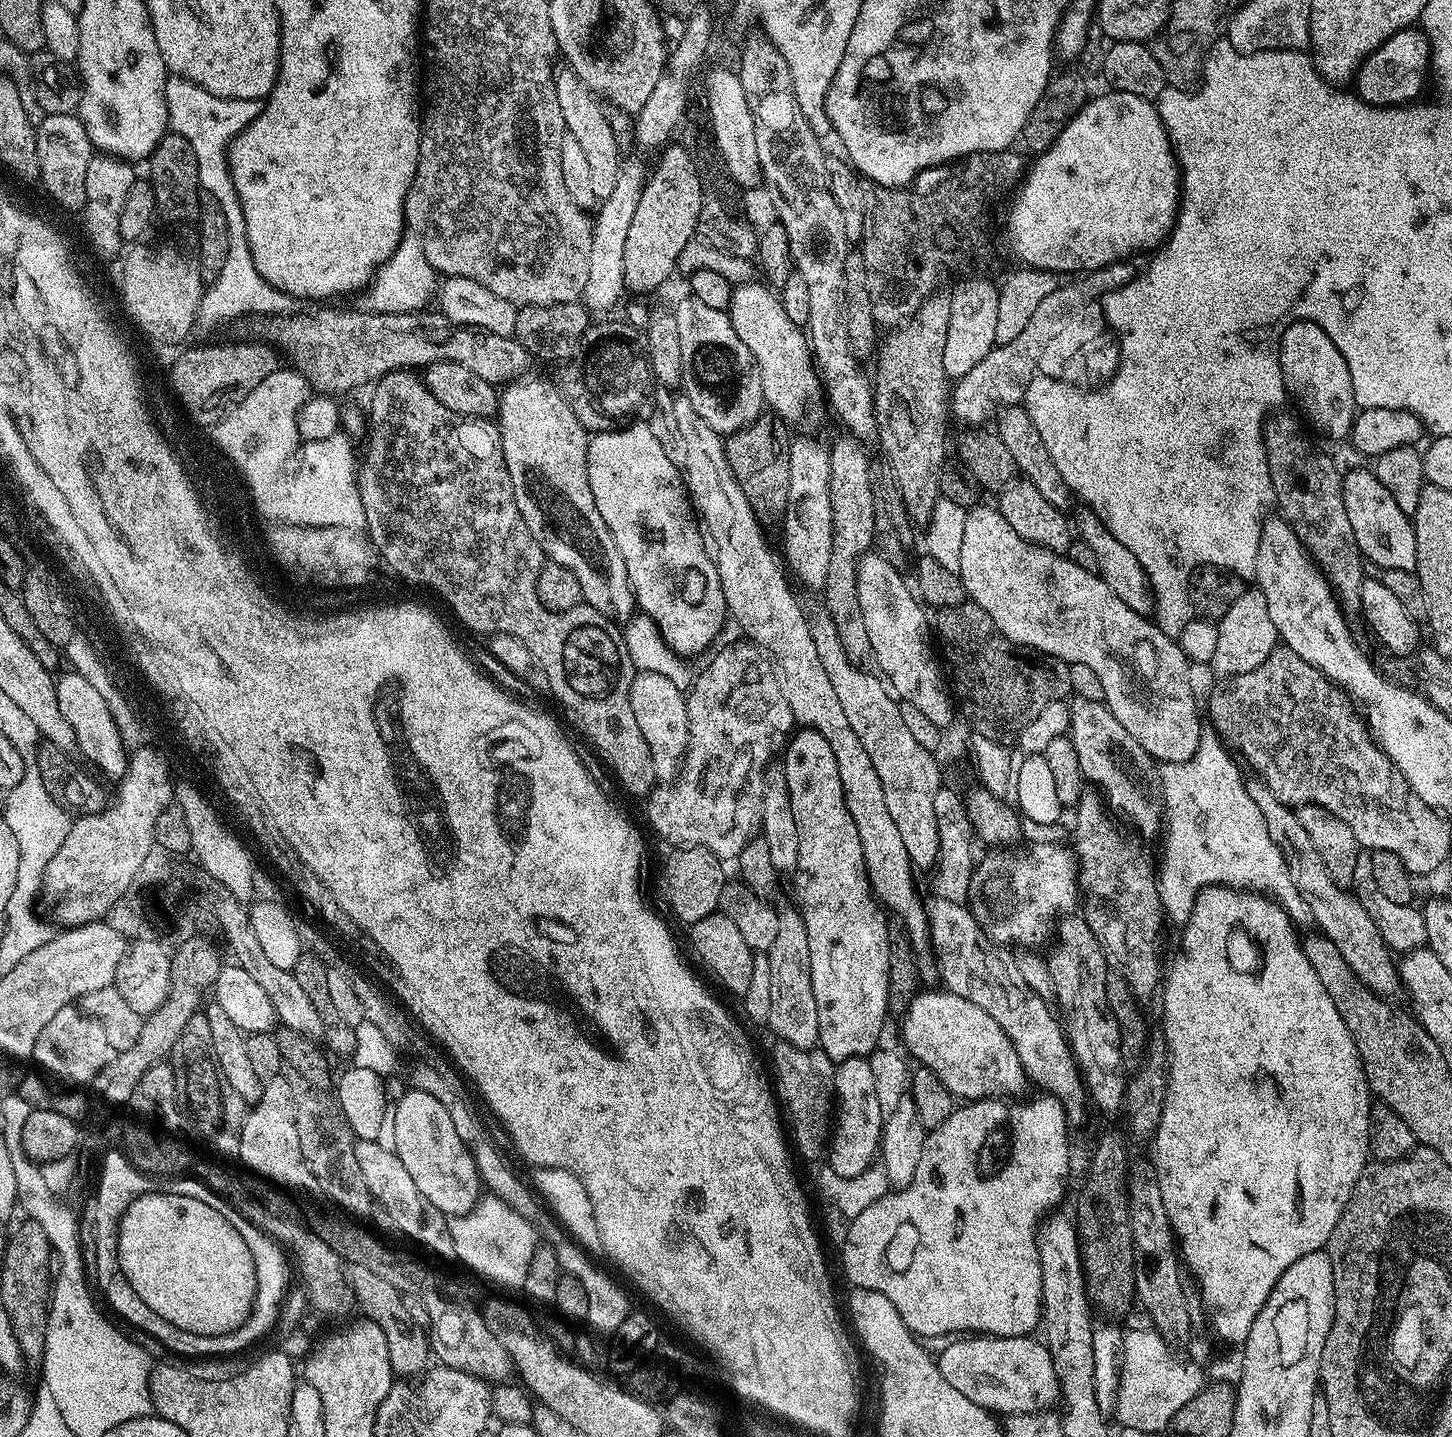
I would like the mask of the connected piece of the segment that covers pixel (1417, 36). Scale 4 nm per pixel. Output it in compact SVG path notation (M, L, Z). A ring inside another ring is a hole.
M1419 27L1403 28L1398 34L1386 38L1378 50L1374 50L1360 64L1354 77L1355 95L1367 104L1381 106L1404 106L1421 99L1424 75L1430 72L1430 49L1428 35Z

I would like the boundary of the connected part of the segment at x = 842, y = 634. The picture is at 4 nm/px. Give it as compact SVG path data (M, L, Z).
M842 434L836 442L832 442L830 446L830 506L832 507L832 549L830 550L830 567L826 570L826 582L822 589L824 602L828 606L826 615L834 622L834 630L838 630L838 638L842 642L842 650L846 650L846 654L851 660L864 662L864 659L869 659L872 656L872 647L870 646L870 637L866 634L866 622L862 618L862 605L858 602L858 562L864 553L873 547L872 539L876 536L876 492L872 489L872 472L868 469L868 451L869 449L860 441L855 440L849 434Z

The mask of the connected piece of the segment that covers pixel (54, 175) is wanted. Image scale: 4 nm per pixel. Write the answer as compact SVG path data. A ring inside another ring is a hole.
M47 114L41 124L36 125L38 142L38 166L40 167L39 183L44 184L48 196L56 204L61 204L68 212L79 213L86 202L86 166L90 166L94 149L86 134L86 126L76 114Z

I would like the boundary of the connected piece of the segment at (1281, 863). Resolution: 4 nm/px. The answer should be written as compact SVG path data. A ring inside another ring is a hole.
M1204 730L1201 731L1198 750L1192 760L1159 765L1164 853L1160 856L1158 887L1167 919L1178 926L1186 925L1195 910L1196 900L1205 888L1231 886L1237 890L1261 893L1282 905L1297 925L1308 924L1312 920L1311 908L1298 887L1294 886L1283 854L1271 841L1262 811L1247 794L1246 776L1240 773L1232 759L1233 755L1215 731Z

